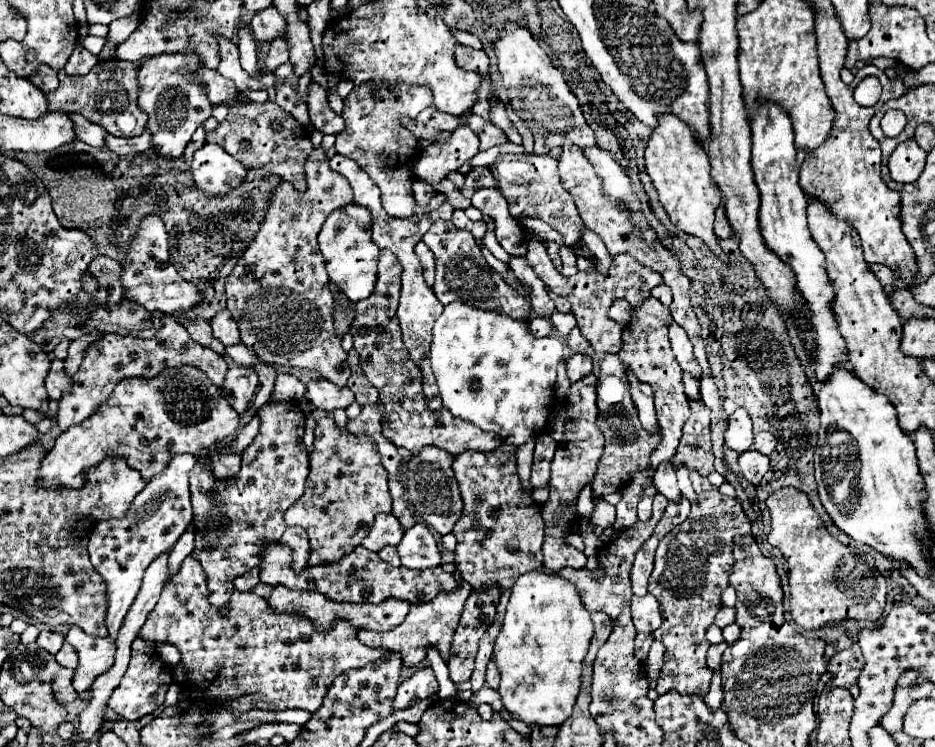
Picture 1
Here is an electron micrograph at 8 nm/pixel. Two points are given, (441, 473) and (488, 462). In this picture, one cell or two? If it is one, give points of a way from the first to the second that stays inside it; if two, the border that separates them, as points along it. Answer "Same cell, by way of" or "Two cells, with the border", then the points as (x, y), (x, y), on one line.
Two cells, with the border (453, 532), (455, 525), (459, 522), (459, 519), (462, 518), (464, 507), (461, 490), (459, 489), (459, 484), (452, 468), (455, 457)

